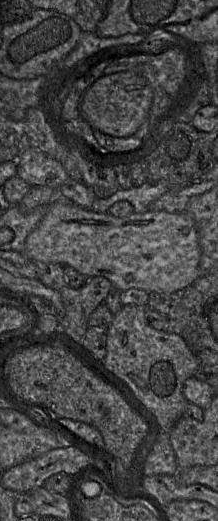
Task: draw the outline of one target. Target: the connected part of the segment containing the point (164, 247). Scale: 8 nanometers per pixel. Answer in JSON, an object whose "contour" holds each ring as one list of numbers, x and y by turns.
{"contour":[[62,195,48,205,47,213,27,236,23,254,33,261,68,265,87,276,103,276,119,291,137,288,148,292,173,293,184,290,199,276,201,249,194,220,185,212,147,210,124,217,97,213,66,199]]}

